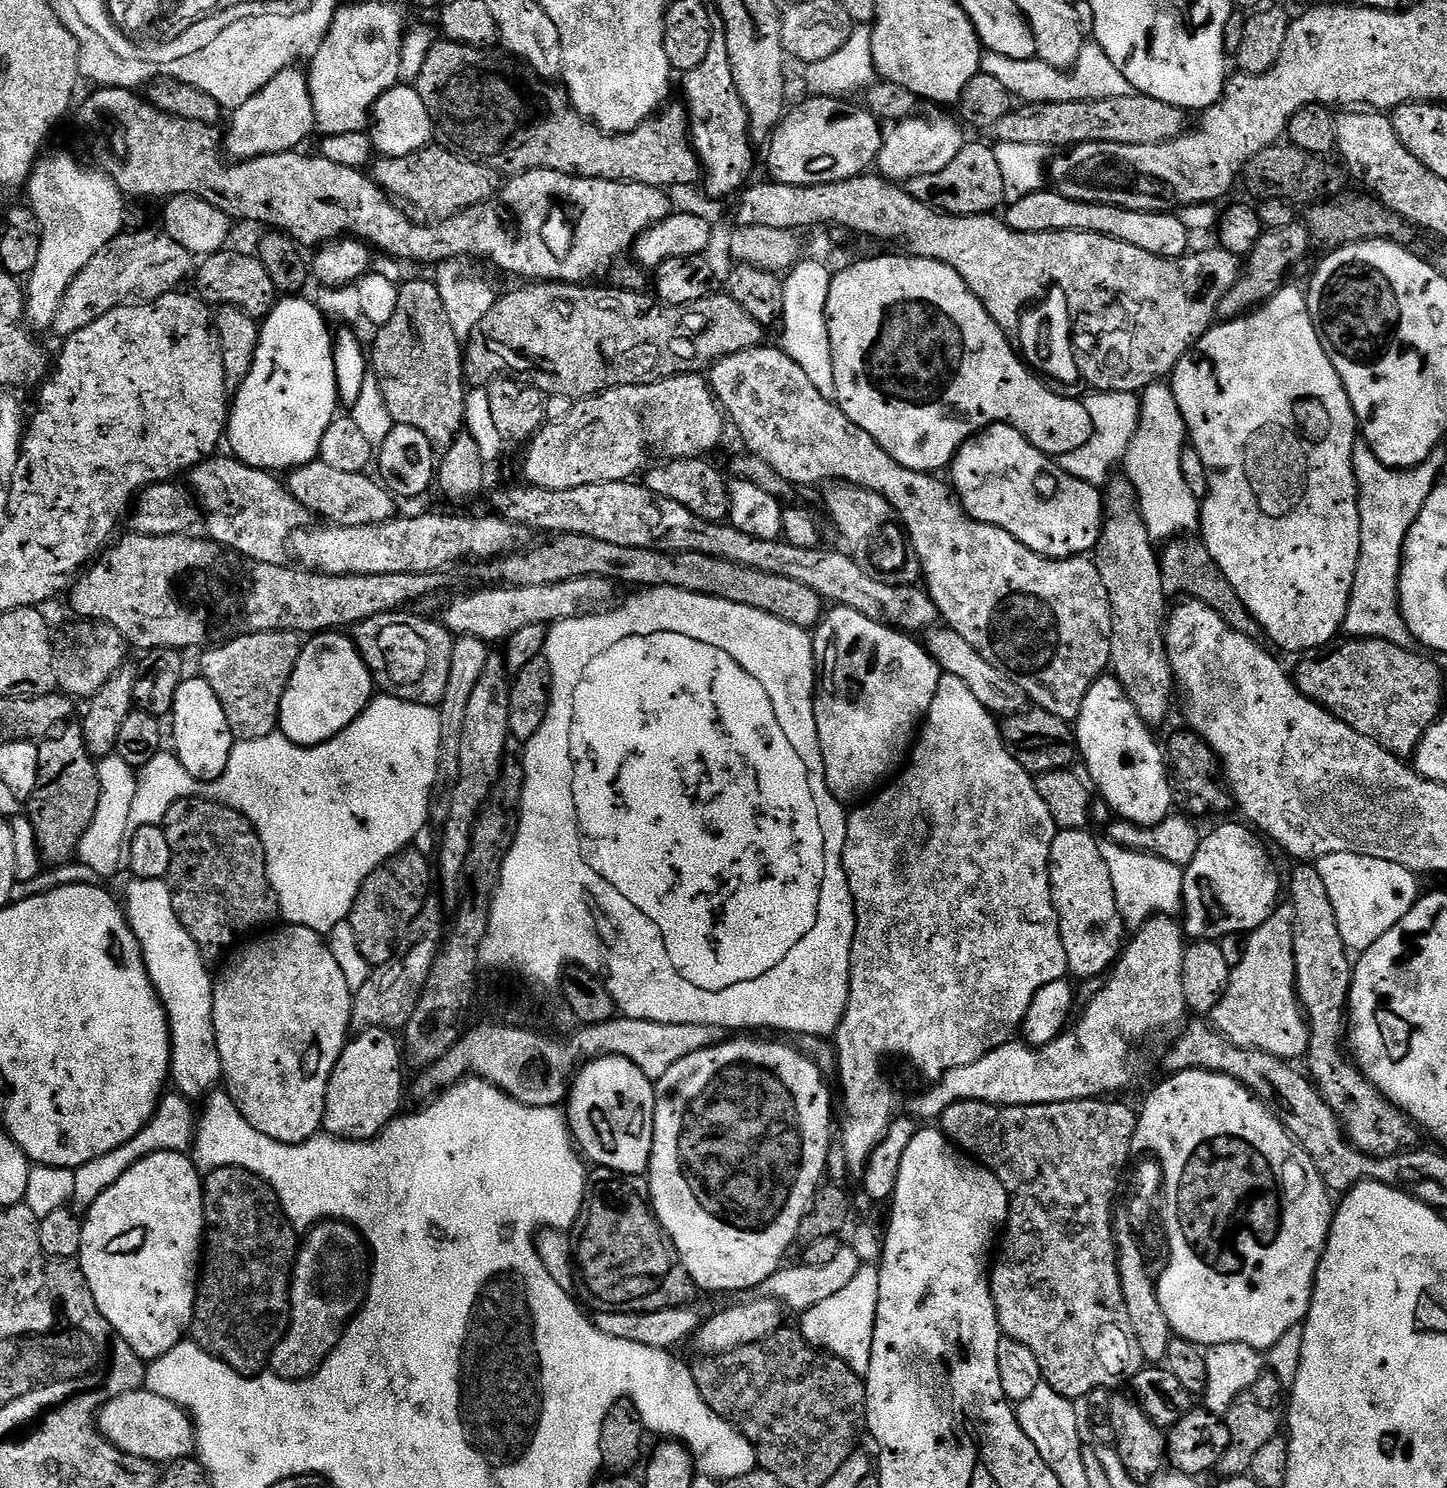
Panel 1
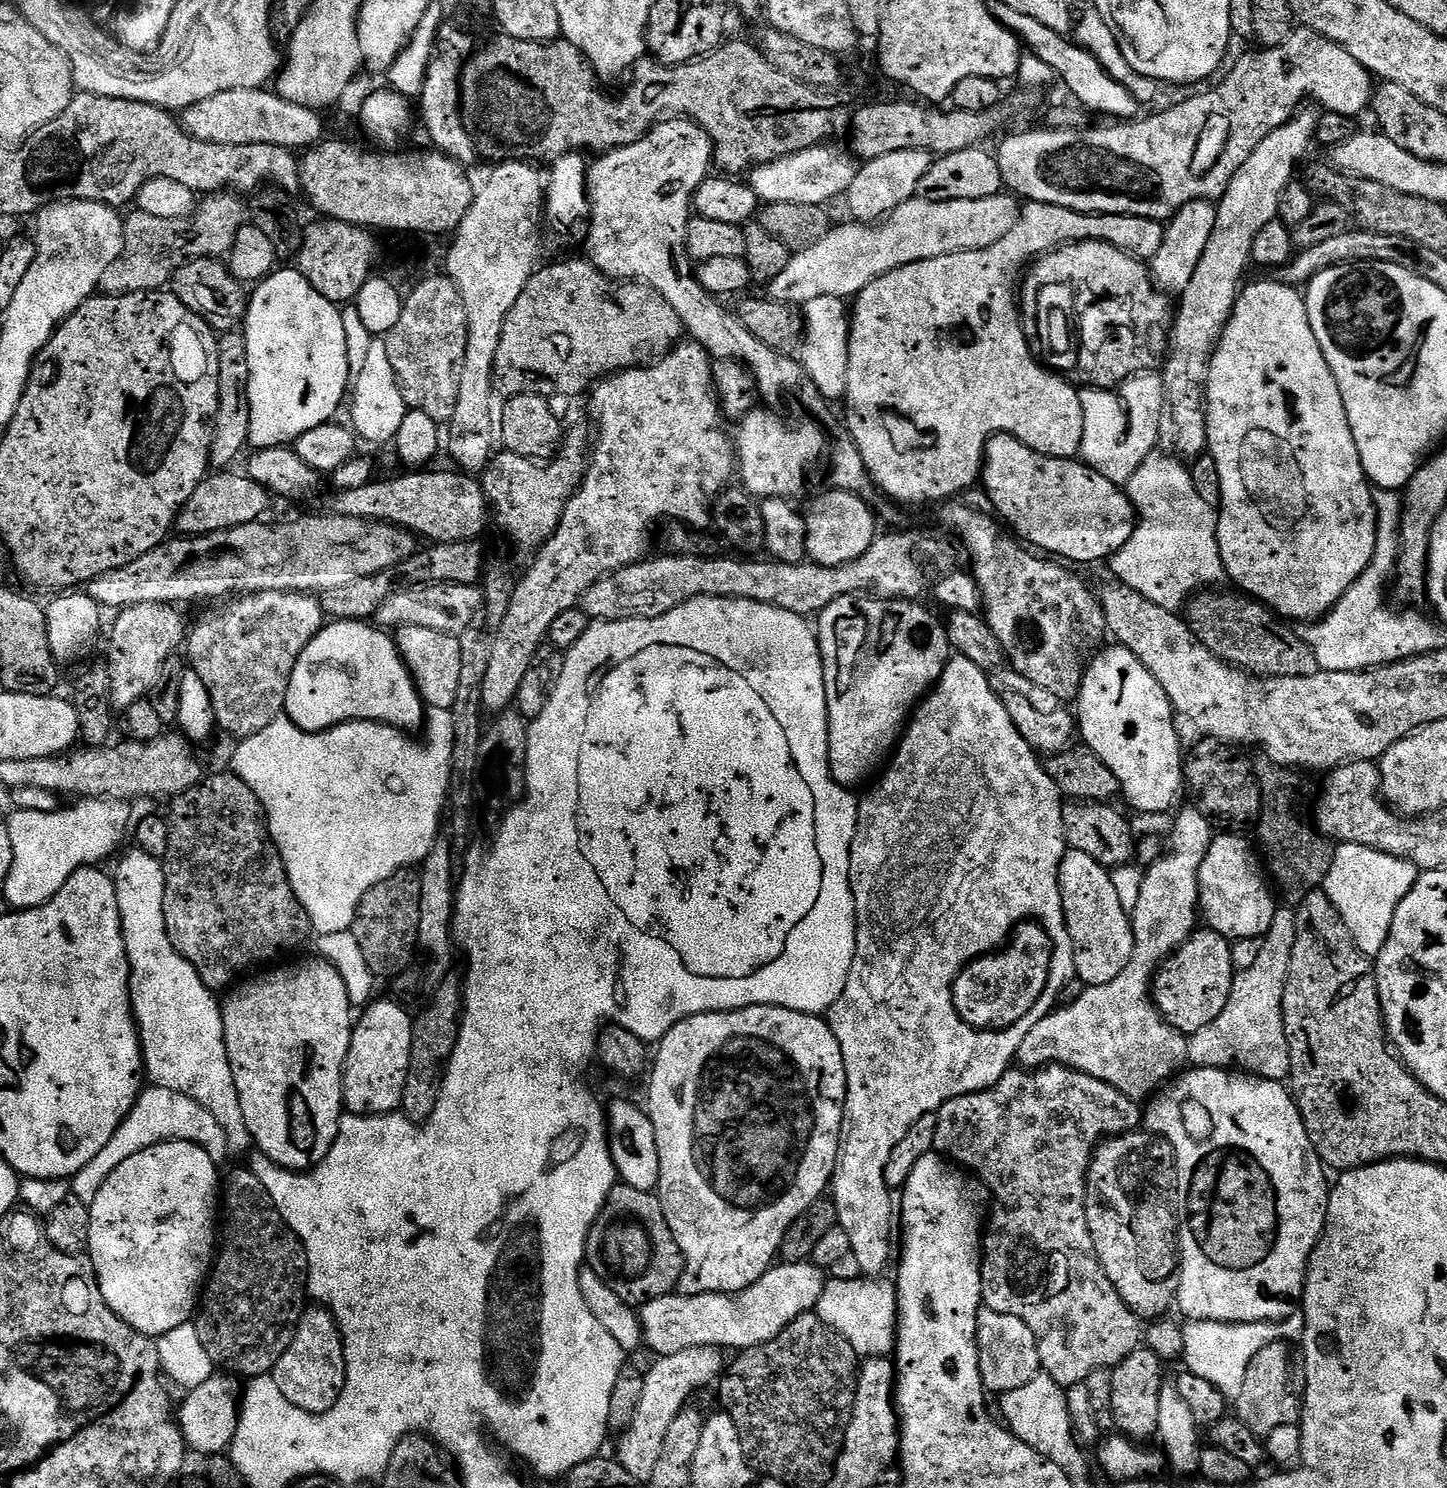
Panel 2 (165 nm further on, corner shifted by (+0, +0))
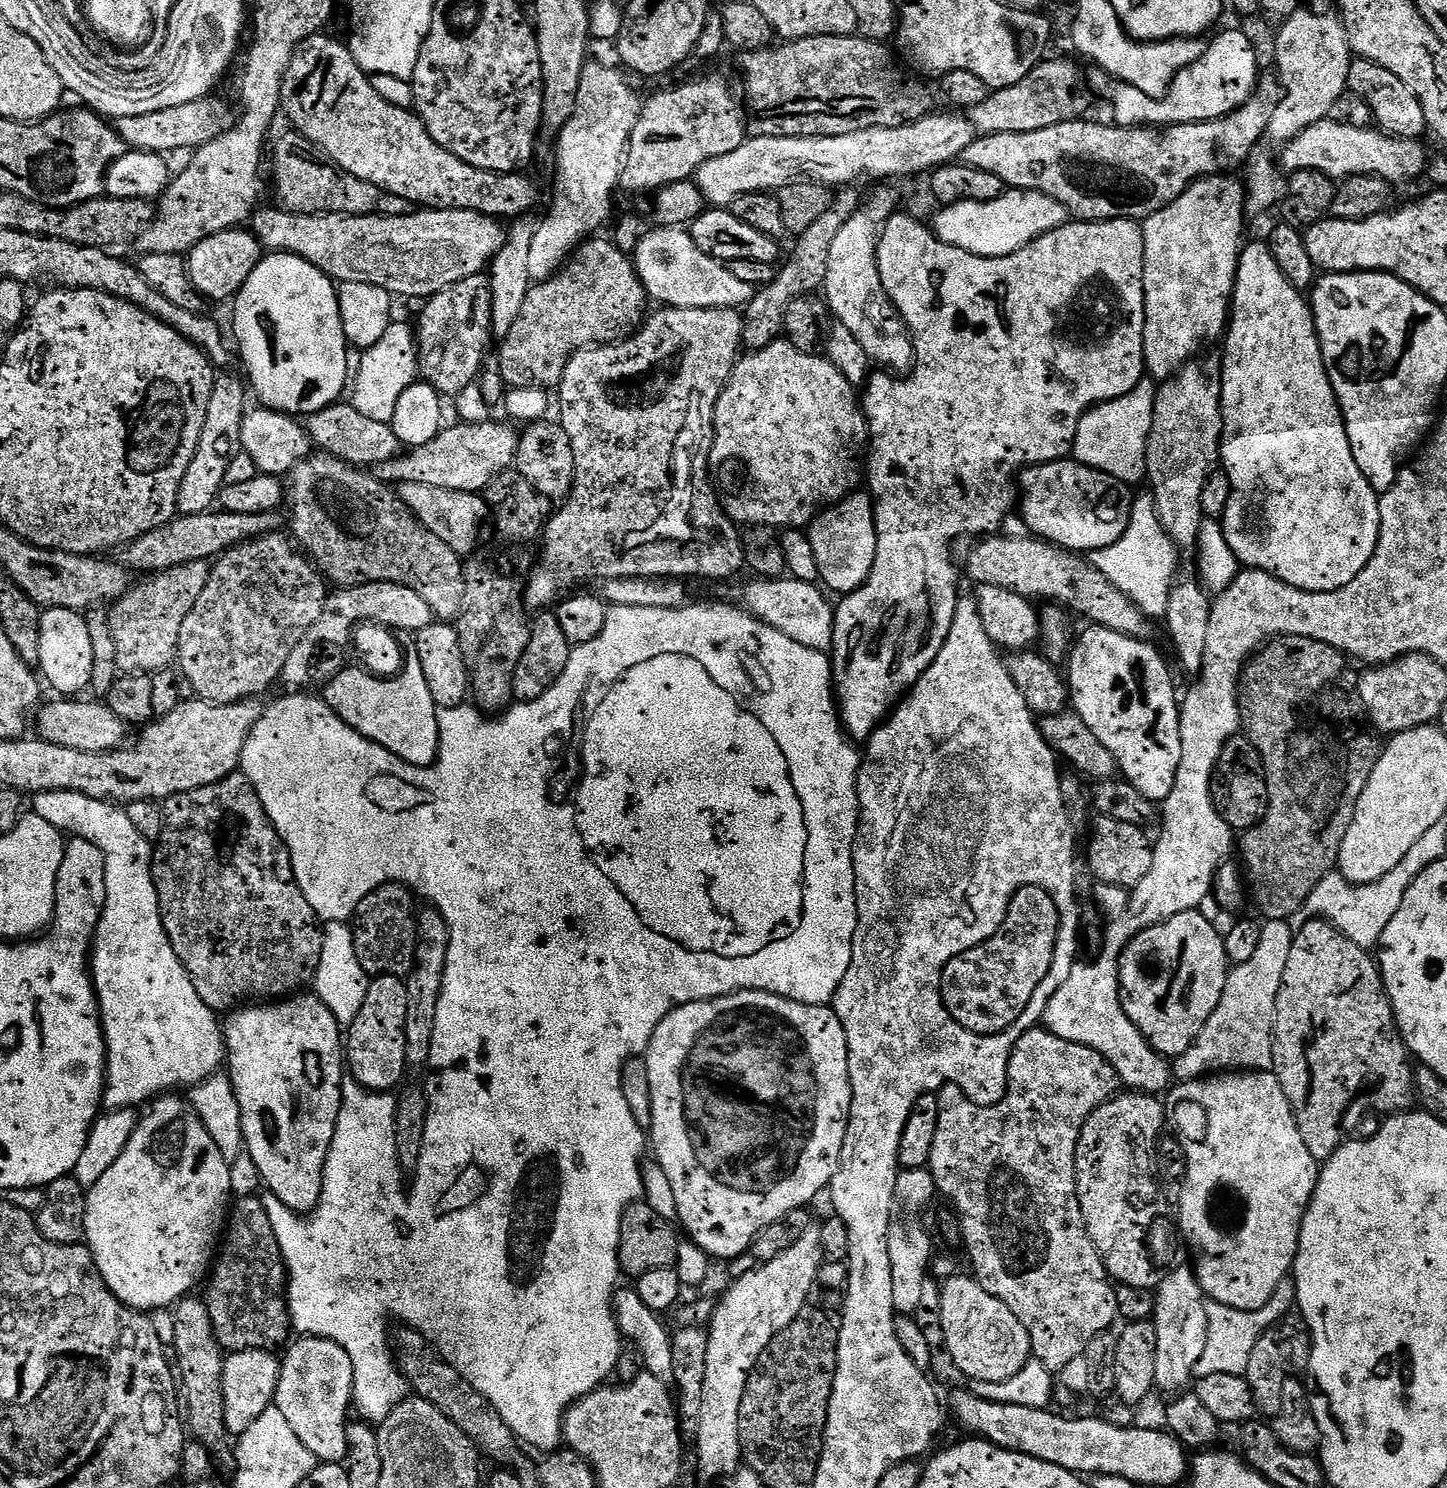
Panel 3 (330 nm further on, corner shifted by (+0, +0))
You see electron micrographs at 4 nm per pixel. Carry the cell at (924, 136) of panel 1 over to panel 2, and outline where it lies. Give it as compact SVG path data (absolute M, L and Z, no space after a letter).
M898 150L894 154L882 154L882 158L861 163L856 169L854 182L850 182L846 193L848 212L853 221L861 224L879 222L893 212L902 202L913 199L918 190L918 182L922 182L926 170L930 170L933 162L931 152L922 150Z

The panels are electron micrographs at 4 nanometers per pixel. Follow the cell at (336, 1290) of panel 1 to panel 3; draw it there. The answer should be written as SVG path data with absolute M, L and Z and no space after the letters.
M303 1336L287 1345L288 1353L280 1360L280 1377L274 1406L290 1422L302 1446L325 1464L341 1463L348 1455L346 1430L350 1423L348 1408L353 1407L354 1366L350 1354L338 1342L322 1337Z

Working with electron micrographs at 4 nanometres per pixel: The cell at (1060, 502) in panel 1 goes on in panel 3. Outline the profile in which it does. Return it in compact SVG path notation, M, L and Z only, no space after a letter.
M1072 458L1025 468L1018 477L1018 492L1022 497L1018 508L1024 511L1027 531L1073 554L1091 554L1114 546L1126 534L1131 521L1133 489L1102 470L1077 464Z

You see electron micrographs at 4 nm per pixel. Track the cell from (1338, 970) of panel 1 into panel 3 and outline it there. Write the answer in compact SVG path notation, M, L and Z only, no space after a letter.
M1308 918L1303 922L1305 924L1301 928L1295 929L1290 946L1290 958L1286 958L1286 970L1282 974L1282 982L1276 999L1276 1033L1272 1039L1274 1054L1272 1055L1271 1071L1275 1072L1282 1090L1290 1102L1296 1125L1302 1134L1302 1142L1306 1142L1306 1150L1310 1150L1310 1154L1316 1161L1323 1162L1331 1158L1336 1153L1336 1149L1349 1139L1348 1128L1354 1127L1359 1120L1366 1119L1371 1112L1395 1114L1409 1111L1416 1100L1416 1082L1414 1064L1410 1059L1408 1048L1404 1045L1403 1038L1400 1037L1400 1030L1396 1026L1396 1016L1392 1012L1392 1003L1388 1000L1388 994L1384 991L1384 981L1380 978L1377 961L1373 957L1371 960L1368 957L1371 955L1365 949L1350 942L1350 938L1346 938L1328 921Z

